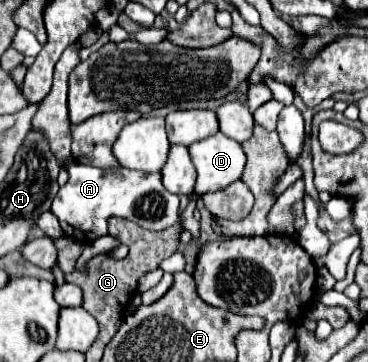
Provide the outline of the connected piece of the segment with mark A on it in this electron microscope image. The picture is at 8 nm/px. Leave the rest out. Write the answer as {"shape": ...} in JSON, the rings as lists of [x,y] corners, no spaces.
{"shape":[[[71,164],[69,182],[59,190],[51,204],[51,212],[59,218],[63,234],[77,238],[81,242],[91,242],[107,234],[107,224],[111,216],[127,218],[145,230],[165,230],[179,222],[179,198],[165,190],[161,184],[161,174],[137,172],[127,168],[103,170],[85,164]]]}

